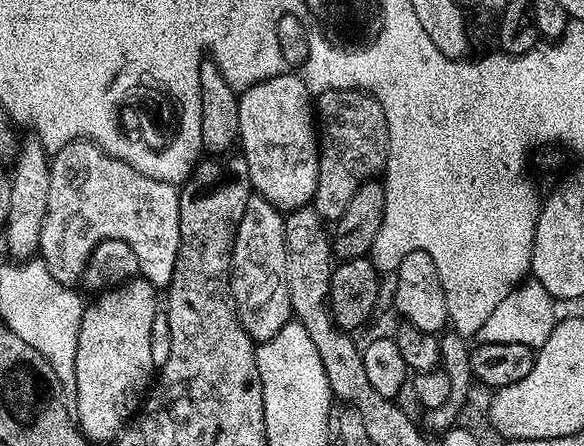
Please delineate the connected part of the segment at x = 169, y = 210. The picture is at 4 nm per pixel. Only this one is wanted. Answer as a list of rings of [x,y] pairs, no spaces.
[[[74,139],[67,143],[61,151],[55,152],[51,156],[48,172],[50,173],[50,191],[46,197],[46,213],[42,217],[41,239],[38,250],[39,258],[44,260],[45,265],[50,269],[52,276],[60,283],[69,285],[75,284],[84,274],[84,266],[92,250],[102,241],[107,239],[117,239],[118,241],[126,241],[126,245],[130,245],[130,249],[134,249],[134,253],[138,257],[138,261],[142,265],[143,278],[147,279],[157,289],[167,288],[172,282],[174,273],[176,272],[176,262],[178,261],[178,249],[180,248],[180,214],[178,213],[178,205],[180,204],[180,193],[177,184],[167,183],[164,181],[151,180],[149,176],[143,176],[139,167],[131,167],[126,165],[126,161],[116,160],[110,157],[95,143],[87,139]]]

